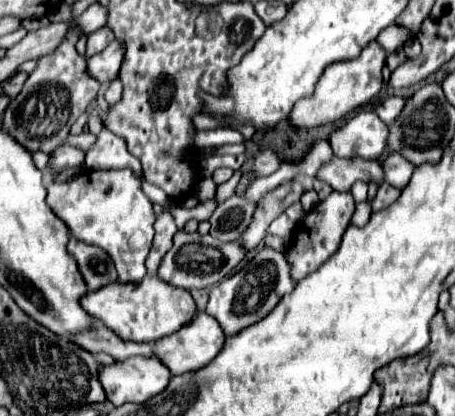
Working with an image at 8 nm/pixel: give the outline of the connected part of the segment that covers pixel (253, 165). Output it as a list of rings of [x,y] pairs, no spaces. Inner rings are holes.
[[[266,149],[266,151],[260,151],[254,161],[240,167],[240,171],[242,173],[244,171],[254,171],[258,177],[264,177],[264,175],[272,175],[278,167],[280,167],[280,155],[272,149]]]

